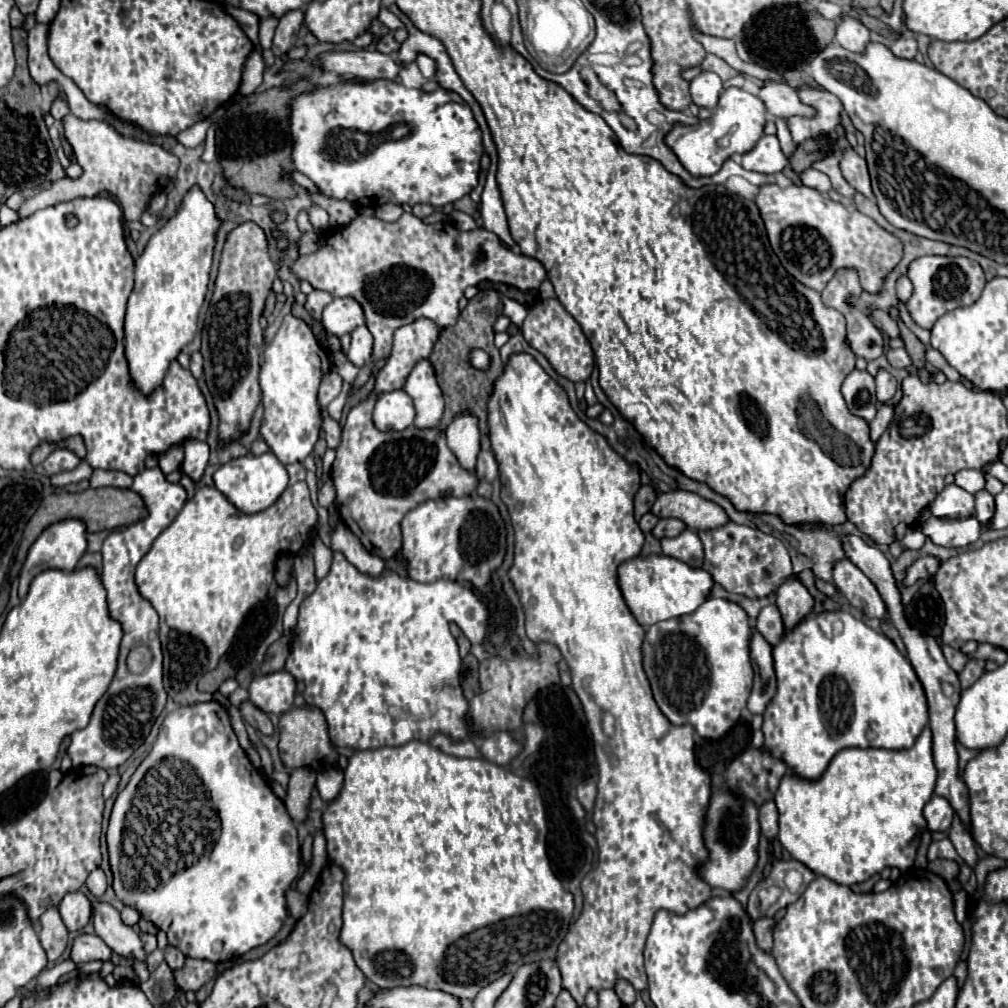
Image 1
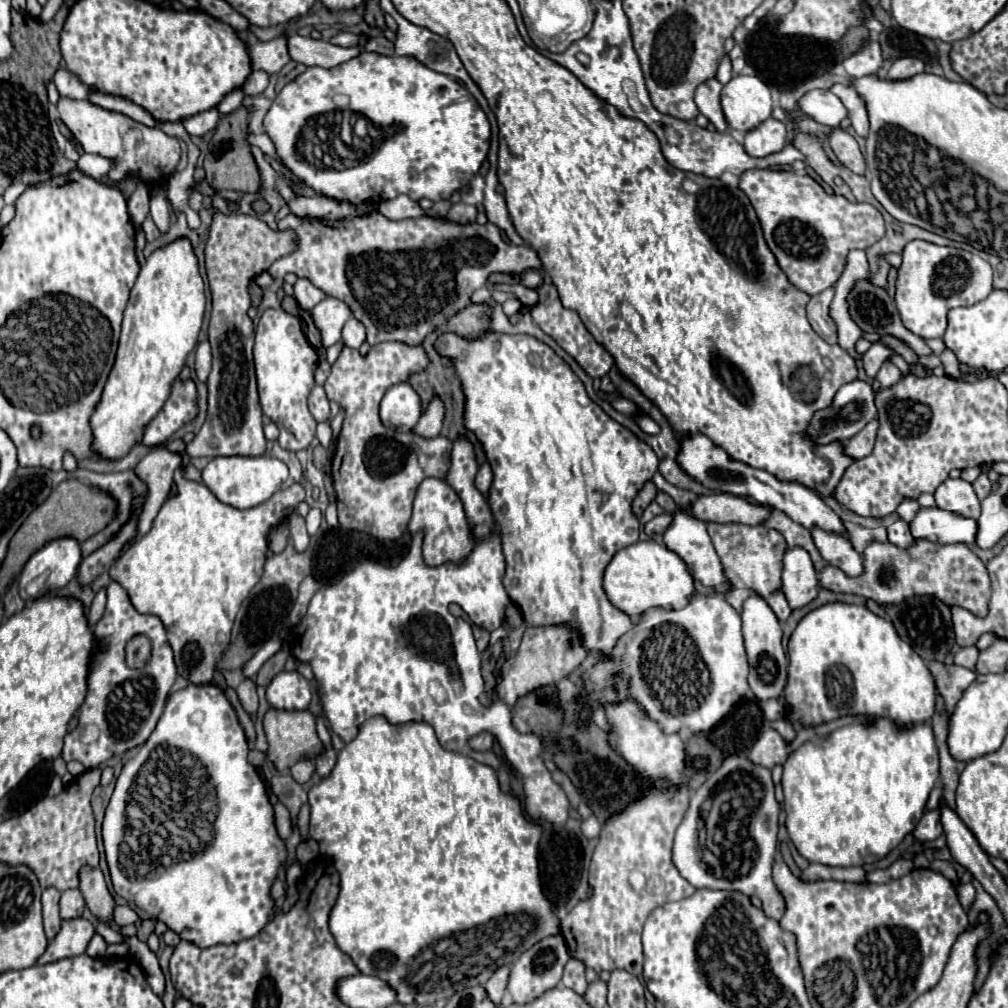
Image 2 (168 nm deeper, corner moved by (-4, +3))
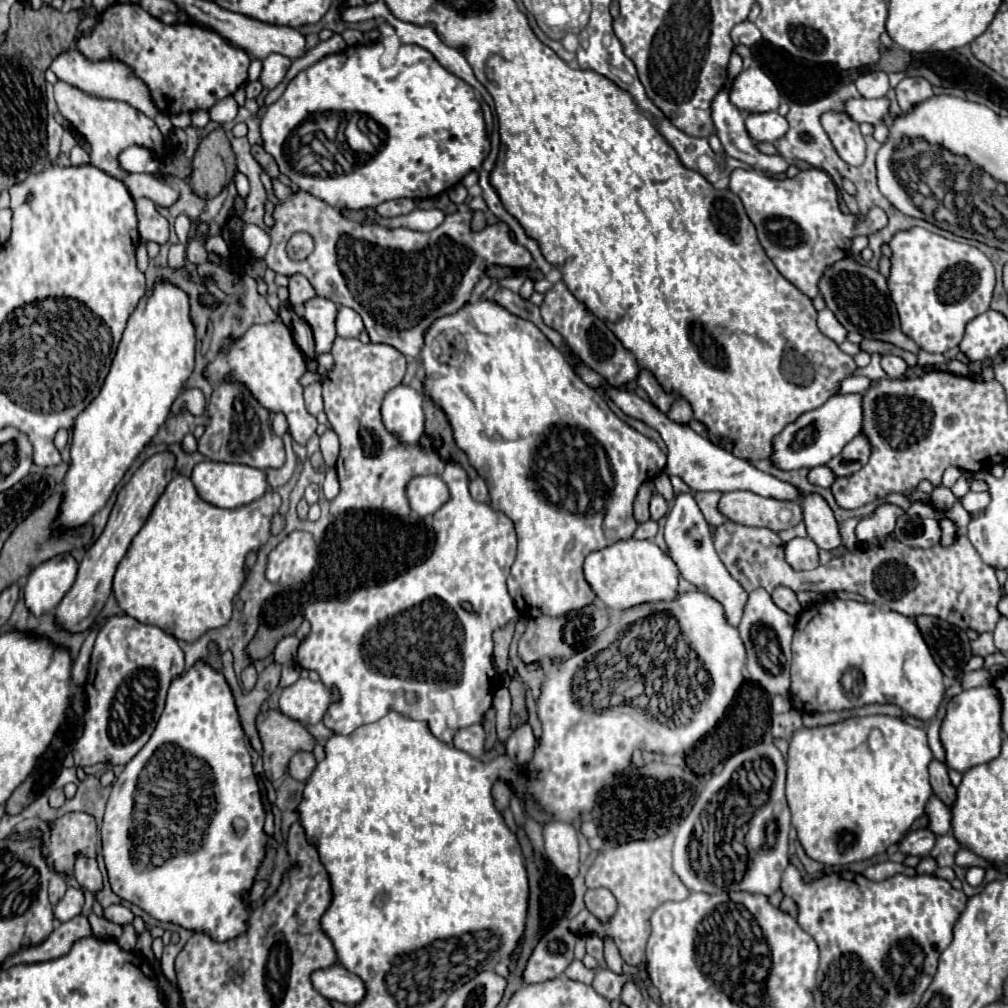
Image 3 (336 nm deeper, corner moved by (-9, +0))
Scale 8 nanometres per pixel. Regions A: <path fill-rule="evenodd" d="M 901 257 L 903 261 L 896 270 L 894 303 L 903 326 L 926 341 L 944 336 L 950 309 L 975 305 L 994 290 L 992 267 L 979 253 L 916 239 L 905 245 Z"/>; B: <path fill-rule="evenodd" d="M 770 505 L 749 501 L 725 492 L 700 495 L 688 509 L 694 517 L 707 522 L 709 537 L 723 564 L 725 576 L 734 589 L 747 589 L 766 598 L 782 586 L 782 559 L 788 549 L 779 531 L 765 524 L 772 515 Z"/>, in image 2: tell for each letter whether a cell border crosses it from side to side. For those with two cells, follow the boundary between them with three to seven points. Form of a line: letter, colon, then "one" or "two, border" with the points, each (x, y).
A: one
B: two, border (707, 522), (735, 522), (763, 524)

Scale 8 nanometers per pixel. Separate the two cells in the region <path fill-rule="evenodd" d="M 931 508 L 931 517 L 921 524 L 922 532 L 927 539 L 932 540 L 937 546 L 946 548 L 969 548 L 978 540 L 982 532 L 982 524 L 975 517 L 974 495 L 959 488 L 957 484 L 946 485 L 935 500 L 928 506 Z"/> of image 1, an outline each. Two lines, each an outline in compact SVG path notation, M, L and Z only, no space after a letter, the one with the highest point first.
M954 483L946 485L928 507L932 516L941 519L970 518L975 515L974 495Z
M931 515L921 527L927 539L937 546L963 550L974 544L982 532L982 524L975 515L961 519L941 519Z

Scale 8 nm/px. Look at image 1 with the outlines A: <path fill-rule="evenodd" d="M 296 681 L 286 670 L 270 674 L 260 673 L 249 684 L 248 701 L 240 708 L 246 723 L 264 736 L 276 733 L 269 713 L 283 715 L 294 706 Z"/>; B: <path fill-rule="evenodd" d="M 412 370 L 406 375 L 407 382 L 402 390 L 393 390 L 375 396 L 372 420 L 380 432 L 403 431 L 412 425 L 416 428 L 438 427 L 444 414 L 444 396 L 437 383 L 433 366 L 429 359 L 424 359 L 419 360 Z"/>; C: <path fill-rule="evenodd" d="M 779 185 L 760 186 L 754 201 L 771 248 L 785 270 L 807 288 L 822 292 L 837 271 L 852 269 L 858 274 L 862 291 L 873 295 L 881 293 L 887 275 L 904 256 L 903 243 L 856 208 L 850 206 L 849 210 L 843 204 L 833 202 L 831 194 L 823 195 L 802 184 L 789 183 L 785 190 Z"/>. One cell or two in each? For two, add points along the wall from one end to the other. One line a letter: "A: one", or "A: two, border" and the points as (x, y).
A: two, border (247, 701), (250, 701), (268, 715)
B: two, border (402, 390), (412, 400), (415, 413), (413, 418), (414, 424)
C: one

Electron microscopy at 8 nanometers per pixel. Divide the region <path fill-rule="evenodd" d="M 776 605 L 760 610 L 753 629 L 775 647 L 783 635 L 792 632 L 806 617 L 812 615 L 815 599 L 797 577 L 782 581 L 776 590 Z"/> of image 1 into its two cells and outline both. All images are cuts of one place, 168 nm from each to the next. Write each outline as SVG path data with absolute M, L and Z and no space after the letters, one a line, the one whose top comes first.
M797 577L782 581L776 593L776 606L781 612L786 633L792 632L806 617L812 615L814 596Z
M773 604L762 608L753 629L759 632L771 647L775 647L775 645L781 641L783 635L786 634L779 608Z

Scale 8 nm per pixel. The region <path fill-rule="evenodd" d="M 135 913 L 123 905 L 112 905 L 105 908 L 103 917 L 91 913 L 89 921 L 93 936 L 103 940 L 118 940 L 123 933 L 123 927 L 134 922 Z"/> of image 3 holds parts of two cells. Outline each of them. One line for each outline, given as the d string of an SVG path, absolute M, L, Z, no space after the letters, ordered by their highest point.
M112 905L105 908L103 911L103 918L114 922L114 924L119 924L119 926L127 926L127 924L132 924L134 922L135 913L130 910L130 908L123 905Z
M91 913L89 921L95 938L115 941L122 936L123 927L106 920L106 918L98 917L96 914Z

